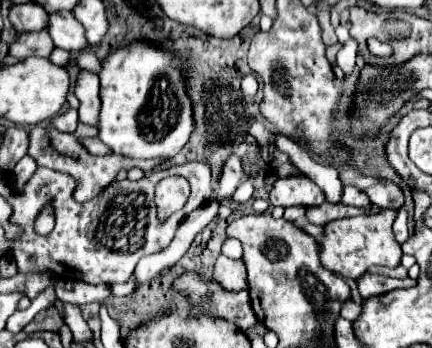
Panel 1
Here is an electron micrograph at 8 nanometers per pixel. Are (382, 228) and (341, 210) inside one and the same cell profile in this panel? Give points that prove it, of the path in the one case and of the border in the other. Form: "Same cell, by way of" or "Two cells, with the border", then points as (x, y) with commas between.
Two cells, with the border (324, 226), (336, 219), (358, 215), (376, 215), (381, 210)

